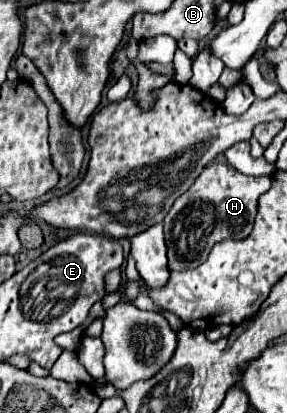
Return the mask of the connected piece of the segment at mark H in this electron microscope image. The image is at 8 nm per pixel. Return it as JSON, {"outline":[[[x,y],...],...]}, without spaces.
{"outline":[[[226,163],[208,165],[194,185],[182,193],[172,209],[166,215],[164,235],[168,245],[168,265],[172,271],[196,269],[208,259],[208,253],[214,243],[222,239],[244,239],[250,235],[258,197],[268,191],[270,177],[250,177],[238,173]]]}

